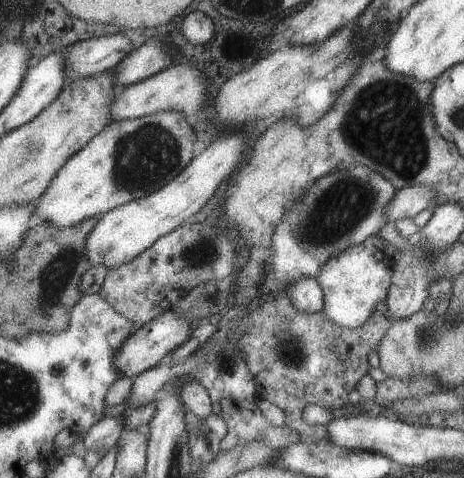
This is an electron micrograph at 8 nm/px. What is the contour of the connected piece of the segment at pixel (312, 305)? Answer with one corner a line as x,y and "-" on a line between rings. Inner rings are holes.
300,276
292,280
286,287
290,301
302,313
319,312
324,305
321,287
314,277

